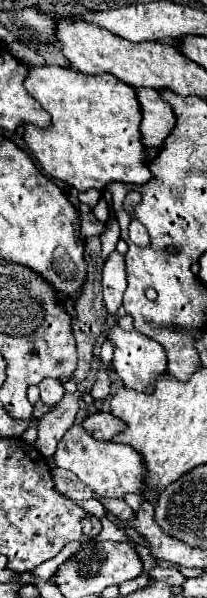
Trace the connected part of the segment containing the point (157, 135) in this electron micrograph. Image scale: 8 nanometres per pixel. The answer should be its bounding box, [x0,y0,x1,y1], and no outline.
[134,88,174,148]

